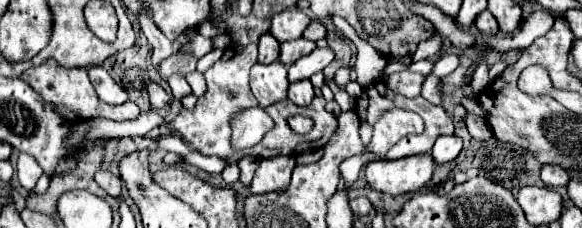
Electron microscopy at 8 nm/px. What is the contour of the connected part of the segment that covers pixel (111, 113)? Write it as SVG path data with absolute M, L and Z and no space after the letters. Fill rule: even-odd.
M53 58L45 60L43 64L39 66L33 66L29 68L27 72L21 74L21 78L35 90L43 96L43 100L49 100L53 102L59 112L63 116L67 116L69 122L83 122L83 120L91 120L91 118L109 118L109 120L131 120L131 118L137 118L139 116L139 106L133 104L133 102L125 102L121 106L111 106L111 104L105 104L97 98L95 90L91 86L87 86L87 72L83 68L65 68L61 64L57 64ZM75 84L79 84L79 88L75 90Z

